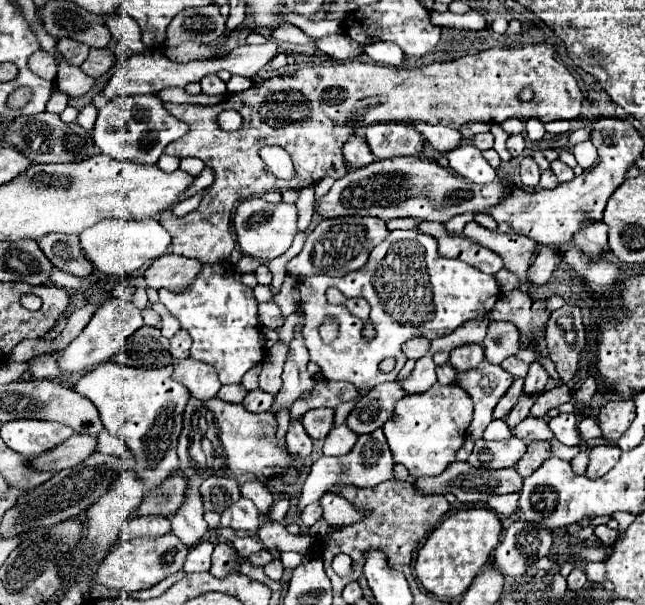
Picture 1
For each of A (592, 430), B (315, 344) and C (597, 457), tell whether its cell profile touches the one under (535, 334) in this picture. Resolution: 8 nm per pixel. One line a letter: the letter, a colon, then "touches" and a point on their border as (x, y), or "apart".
A: apart
B: touches (494, 303)
C: apart

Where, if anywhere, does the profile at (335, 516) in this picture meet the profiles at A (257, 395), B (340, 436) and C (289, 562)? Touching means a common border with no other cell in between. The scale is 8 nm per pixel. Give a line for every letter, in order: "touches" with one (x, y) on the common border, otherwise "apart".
A: apart
B: apart
C: apart

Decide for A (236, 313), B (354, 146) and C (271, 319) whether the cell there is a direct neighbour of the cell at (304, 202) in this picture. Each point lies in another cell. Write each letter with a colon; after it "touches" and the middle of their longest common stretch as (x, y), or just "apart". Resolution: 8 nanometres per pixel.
A: apart
B: apart
C: apart

